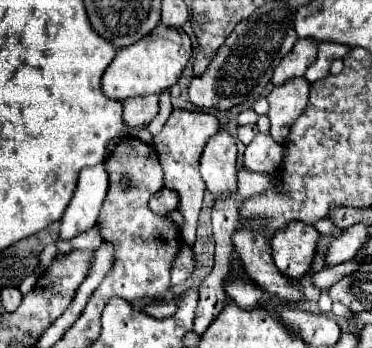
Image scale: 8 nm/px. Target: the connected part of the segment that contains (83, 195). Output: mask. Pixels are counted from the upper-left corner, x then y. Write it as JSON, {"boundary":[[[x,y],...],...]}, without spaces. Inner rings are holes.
{"boundary":[[[102,164],[94,168],[84,168],[80,172],[74,196],[62,216],[60,236],[64,240],[94,228],[94,222],[100,214],[100,206],[106,196],[106,186],[108,178],[106,170],[102,170]]]}

